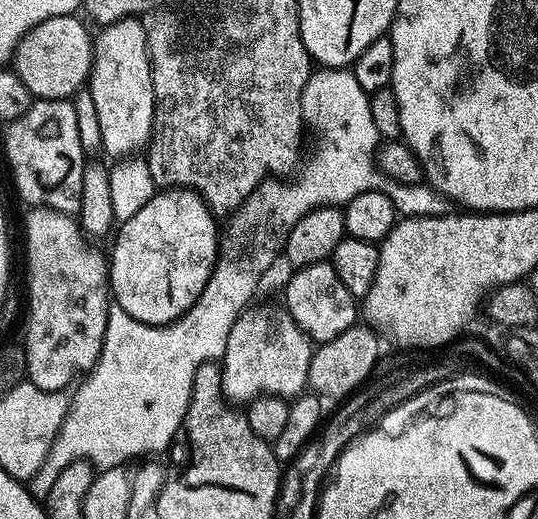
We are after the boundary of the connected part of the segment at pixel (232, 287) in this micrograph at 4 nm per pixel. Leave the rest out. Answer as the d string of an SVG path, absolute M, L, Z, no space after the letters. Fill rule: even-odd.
M322 67L316 68L312 72L311 78L305 83L305 91L303 92L303 119L308 130L311 129L315 133L319 133L319 138L315 141L315 154L311 158L302 162L301 168L298 170L299 181L287 181L291 179L268 179L262 181L250 195L246 197L242 205L230 214L229 220L235 230L232 231L231 237L224 236L219 243L219 256L215 259L215 270L211 272L211 278L206 287L201 291L201 295L195 300L195 305L187 313L177 321L172 321L170 325L162 327L157 325L146 325L137 319L133 319L133 315L126 313L117 304L112 304L107 310L107 330L105 331L105 339L101 347L101 355L99 362L95 364L94 369L82 378L81 384L70 394L69 404L67 407L67 414L61 423L59 433L55 436L53 447L49 451L49 455L45 459L45 463L41 463L41 467L37 471L37 475L31 478L29 488L31 494L37 499L46 498L49 487L53 487L53 483L57 483L57 475L61 475L61 471L65 471L65 467L69 467L69 463L74 461L89 461L92 466L98 467L100 470L118 469L126 466L134 457L138 459L147 459L152 455L159 455L155 453L166 454L170 450L173 442L178 438L180 429L183 428L183 420L185 419L185 411L191 402L191 392L193 391L193 375L197 375L197 367L206 361L218 362L223 356L225 347L229 343L229 331L233 327L233 323L237 323L237 319L243 314L243 310L252 304L251 296L256 296L259 293L259 280L261 275L268 267L275 261L280 260L281 257L281 242L284 240L285 234L292 229L297 223L297 219L301 219L309 211L320 209L326 205L334 205L336 207L346 206L347 202L352 201L358 193L364 193L370 189L378 189L387 196L390 201L395 204L396 214L403 217L441 217L448 212L448 202L435 192L434 189L428 187L426 184L420 183L417 185L398 185L390 181L383 173L375 168L375 150L381 144L381 138L376 128L376 124L372 120L372 112L370 111L370 96L361 87L361 83L357 83L354 72L350 68L345 69L325 69ZM239 229L259 229L255 233L255 237L243 237L243 233Z

